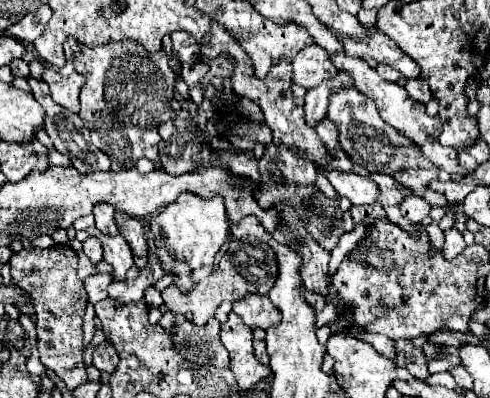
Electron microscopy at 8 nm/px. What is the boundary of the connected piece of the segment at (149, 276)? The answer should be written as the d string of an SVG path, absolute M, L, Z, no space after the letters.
M149 252L147 258L147 266L143 270L139 268L131 268L127 272L127 280L125 282L113 282L108 287L108 297L115 298L119 302L133 302L133 300L141 300L143 292L153 286L159 278L163 276L163 268L161 268L161 260Z

